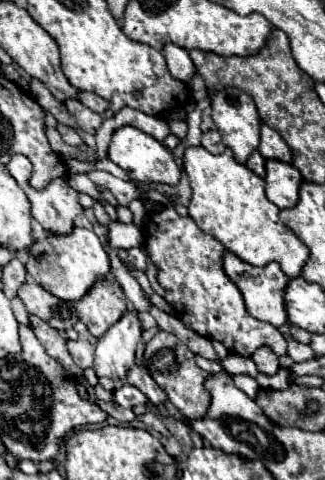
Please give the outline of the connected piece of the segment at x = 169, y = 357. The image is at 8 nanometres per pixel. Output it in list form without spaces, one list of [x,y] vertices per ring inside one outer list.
[[[160,330],[148,344],[146,344],[146,352],[144,352],[144,366],[150,370],[152,378],[156,380],[156,384],[168,394],[168,400],[180,410],[180,414],[188,420],[196,420],[196,418],[204,418],[206,410],[210,406],[210,400],[206,398],[206,388],[204,388],[204,380],[208,376],[208,372],[204,372],[202,368],[196,366],[194,362],[194,352],[180,342],[174,334]]]

